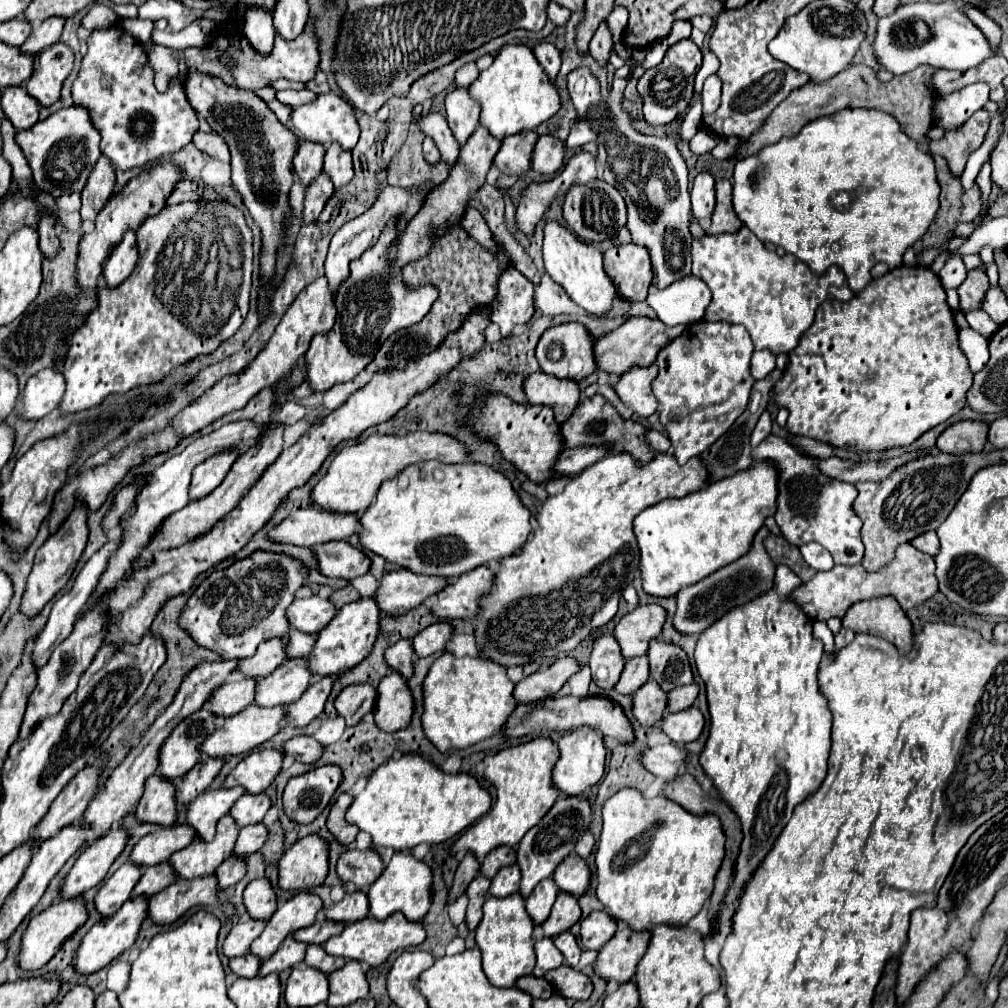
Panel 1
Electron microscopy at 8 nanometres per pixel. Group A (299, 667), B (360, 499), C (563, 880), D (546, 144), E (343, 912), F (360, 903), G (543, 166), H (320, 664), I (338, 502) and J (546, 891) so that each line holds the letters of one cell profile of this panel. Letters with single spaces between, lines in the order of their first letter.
A
B I
C
D G
E F
H
J

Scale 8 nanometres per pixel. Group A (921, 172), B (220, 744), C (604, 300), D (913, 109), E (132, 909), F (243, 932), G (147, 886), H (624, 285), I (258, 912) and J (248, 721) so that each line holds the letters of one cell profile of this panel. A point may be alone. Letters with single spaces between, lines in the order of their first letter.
A
B J
C
D
E
F
G
H
I

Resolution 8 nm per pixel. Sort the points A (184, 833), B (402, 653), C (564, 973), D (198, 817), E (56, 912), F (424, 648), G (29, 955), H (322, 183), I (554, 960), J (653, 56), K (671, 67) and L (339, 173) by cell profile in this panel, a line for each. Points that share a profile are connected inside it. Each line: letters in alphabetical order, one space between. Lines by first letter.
A
B
C
D
E G
F
H
I
J
K
L

